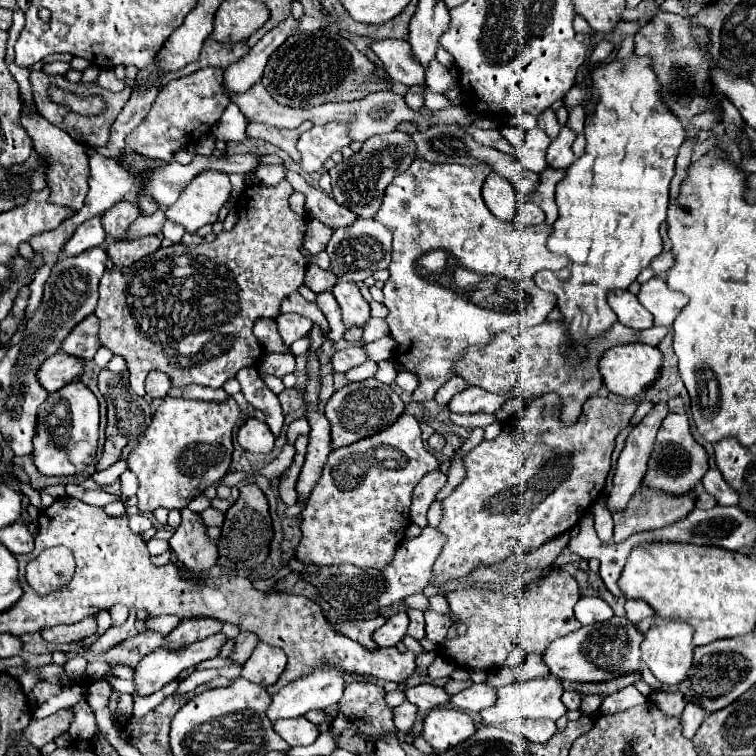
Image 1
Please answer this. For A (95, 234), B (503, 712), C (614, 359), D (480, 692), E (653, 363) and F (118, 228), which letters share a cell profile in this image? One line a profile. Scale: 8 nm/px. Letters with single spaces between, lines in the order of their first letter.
A
B
C E
D
F

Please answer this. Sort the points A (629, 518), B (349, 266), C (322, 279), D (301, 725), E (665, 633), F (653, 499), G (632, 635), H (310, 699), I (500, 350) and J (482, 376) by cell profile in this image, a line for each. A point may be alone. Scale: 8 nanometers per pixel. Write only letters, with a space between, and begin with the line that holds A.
A F
B
C
D
E
G
H
I J

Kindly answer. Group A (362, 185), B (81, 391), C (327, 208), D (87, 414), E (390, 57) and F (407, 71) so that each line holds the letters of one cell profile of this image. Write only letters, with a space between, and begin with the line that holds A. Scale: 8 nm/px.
A
B D
C
E F

